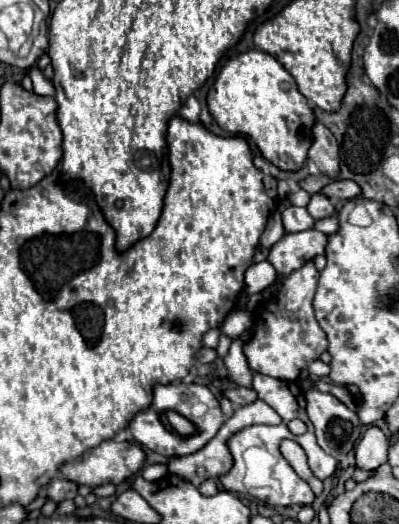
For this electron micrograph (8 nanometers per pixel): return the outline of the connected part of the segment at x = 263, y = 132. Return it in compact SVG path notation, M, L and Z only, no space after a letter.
M250 50L230 58L208 92L208 108L220 128L252 138L262 156L276 168L296 172L304 166L312 146L312 128L316 118L294 78L270 54Z

